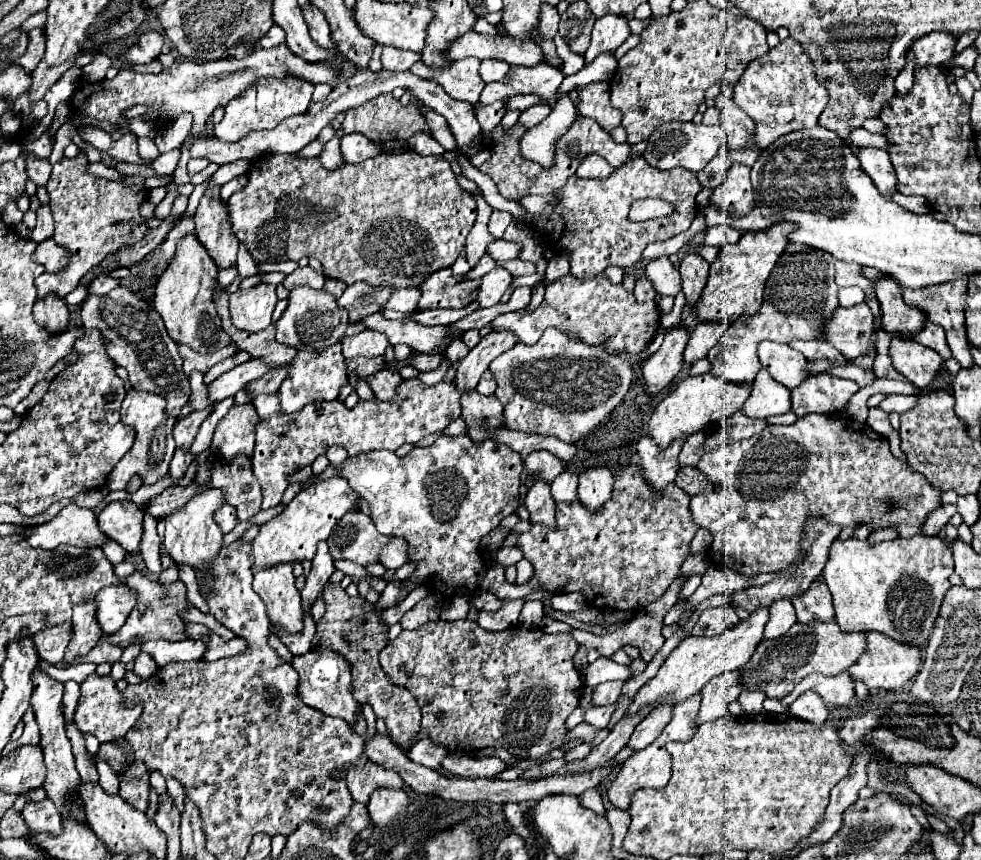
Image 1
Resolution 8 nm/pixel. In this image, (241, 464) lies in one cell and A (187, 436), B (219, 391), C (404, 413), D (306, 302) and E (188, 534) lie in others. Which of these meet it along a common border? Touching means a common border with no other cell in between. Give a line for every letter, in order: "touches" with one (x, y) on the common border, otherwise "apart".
A: apart
B: apart
C: touches (257, 481)
D: apart
E: touches (214, 487)

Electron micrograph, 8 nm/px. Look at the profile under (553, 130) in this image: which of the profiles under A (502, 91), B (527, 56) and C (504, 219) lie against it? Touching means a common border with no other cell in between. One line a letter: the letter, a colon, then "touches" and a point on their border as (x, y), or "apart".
A: touches (558, 101)
B: apart
C: apart

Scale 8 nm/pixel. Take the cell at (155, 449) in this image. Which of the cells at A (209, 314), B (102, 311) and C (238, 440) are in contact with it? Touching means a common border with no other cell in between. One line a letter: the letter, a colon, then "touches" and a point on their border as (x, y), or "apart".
A: apart
B: touches (161, 397)
C: apart

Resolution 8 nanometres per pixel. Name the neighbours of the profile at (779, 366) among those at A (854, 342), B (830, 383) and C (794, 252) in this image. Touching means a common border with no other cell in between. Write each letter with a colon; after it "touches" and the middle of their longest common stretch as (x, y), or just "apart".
A: apart
B: touches (800, 383)
C: touches (770, 340)

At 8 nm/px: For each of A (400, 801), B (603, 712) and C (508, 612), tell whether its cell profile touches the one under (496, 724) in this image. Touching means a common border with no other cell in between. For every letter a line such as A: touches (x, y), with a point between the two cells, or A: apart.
A: apart
B: touches (582, 695)
C: touches (494, 630)

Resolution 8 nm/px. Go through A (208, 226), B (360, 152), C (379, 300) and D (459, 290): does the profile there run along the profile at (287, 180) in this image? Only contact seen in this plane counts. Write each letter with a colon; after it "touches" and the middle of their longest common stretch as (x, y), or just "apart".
A: touches (230, 223)
B: touches (363, 160)
C: touches (372, 286)
D: touches (433, 273)

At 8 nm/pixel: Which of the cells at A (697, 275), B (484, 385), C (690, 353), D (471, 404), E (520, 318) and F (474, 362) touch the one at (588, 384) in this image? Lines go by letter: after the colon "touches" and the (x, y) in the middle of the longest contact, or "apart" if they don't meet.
A: apart
B: touches (495, 380)
C: apart
D: touches (502, 408)
E: touches (577, 339)
F: touches (501, 353)

